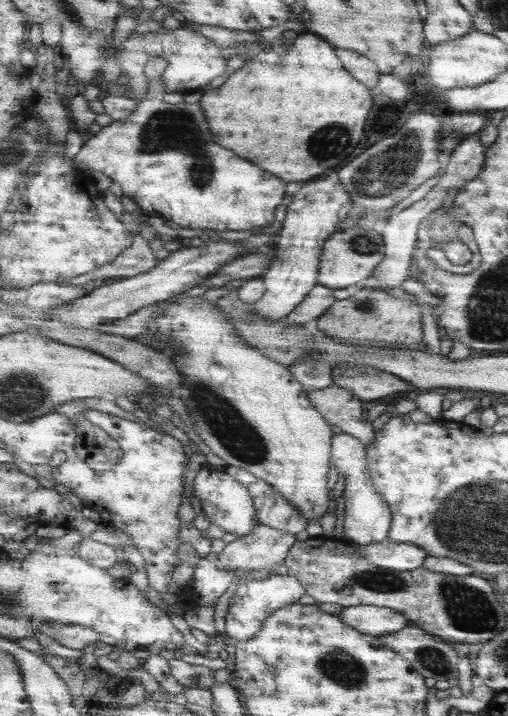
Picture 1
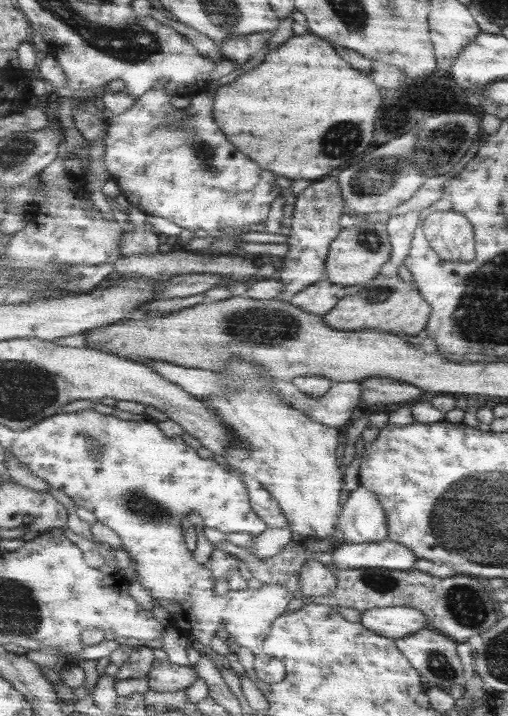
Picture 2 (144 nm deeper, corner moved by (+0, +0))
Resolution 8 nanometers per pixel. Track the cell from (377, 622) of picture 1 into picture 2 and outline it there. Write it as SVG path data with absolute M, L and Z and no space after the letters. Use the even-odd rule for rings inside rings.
M389 606L389 608L371 608L361 612L361 620L367 630L373 630L379 636L387 636L393 640L405 638L409 634L421 632L427 628L427 620L421 610L407 606Z

